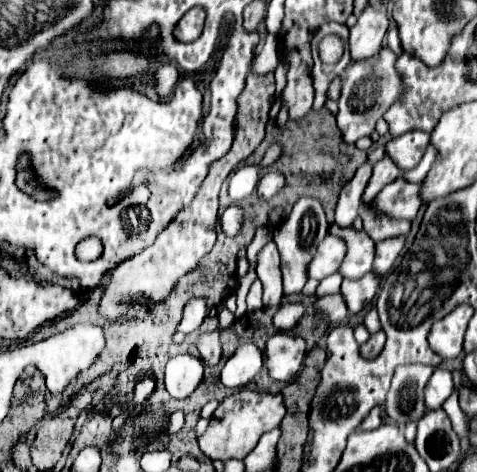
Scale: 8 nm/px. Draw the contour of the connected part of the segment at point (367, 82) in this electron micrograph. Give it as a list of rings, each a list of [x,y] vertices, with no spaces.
[[[388,47],[380,51],[380,57],[374,57],[372,61],[360,61],[360,65],[346,67],[342,75],[342,95],[338,101],[338,129],[342,133],[344,143],[356,143],[360,137],[370,135],[374,131],[376,121],[384,115],[384,111],[400,97],[402,85],[400,75],[394,69],[396,53],[392,53]]]

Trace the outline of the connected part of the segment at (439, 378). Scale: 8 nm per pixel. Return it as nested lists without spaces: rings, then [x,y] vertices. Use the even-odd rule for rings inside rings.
[[[438,367],[438,369],[432,373],[432,377],[428,379],[426,387],[424,387],[426,407],[428,407],[428,409],[440,409],[442,403],[450,397],[452,389],[454,389],[454,383],[452,383],[450,371]]]

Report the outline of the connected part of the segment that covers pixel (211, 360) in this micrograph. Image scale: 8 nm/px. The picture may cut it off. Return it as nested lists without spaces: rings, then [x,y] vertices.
[[[208,333],[208,335],[202,335],[198,339],[198,351],[202,355],[202,359],[208,363],[208,365],[216,365],[220,361],[220,341],[218,341],[218,335],[216,333]]]

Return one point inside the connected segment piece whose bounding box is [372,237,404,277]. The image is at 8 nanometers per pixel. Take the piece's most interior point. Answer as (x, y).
(386, 253)

